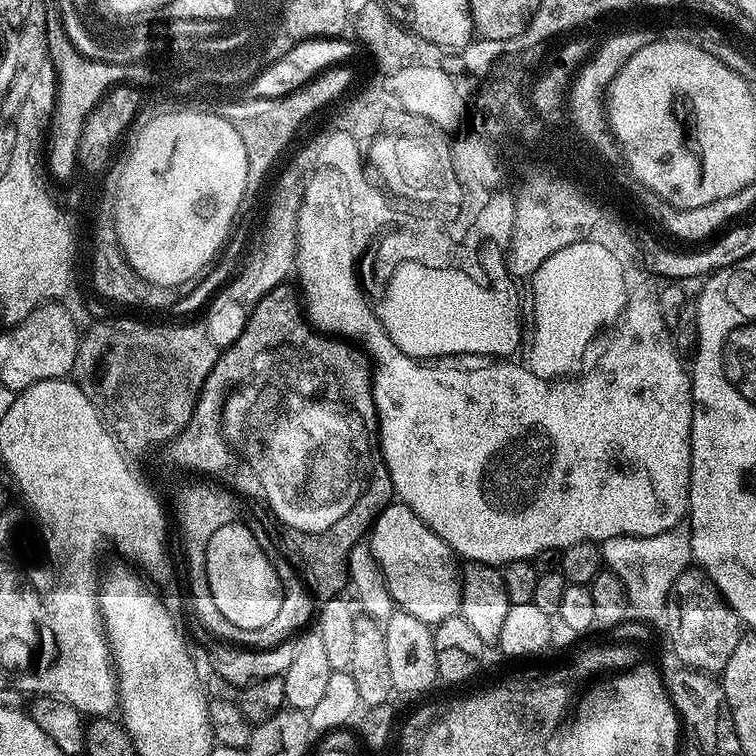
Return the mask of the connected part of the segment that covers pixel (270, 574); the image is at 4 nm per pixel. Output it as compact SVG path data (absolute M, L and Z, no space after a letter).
M233 522L215 531L202 556L202 567L206 570L206 578L210 582L210 594L214 594L214 606L218 606L218 614L222 614L222 618L234 622L236 626L242 626L243 629L258 629L274 622L282 608L284 587L247 523Z

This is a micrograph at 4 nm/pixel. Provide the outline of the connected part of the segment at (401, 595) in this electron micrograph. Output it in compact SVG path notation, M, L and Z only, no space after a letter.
M393 502L383 508L370 533L373 557L377 559L399 611L414 614L430 626L441 624L460 610L462 572L452 548L414 510Z

